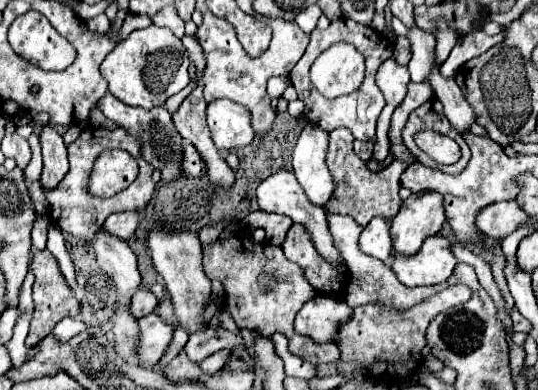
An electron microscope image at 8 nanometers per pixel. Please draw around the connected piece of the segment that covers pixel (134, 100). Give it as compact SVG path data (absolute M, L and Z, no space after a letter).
M145 27L133 31L101 63L101 75L109 83L109 93L131 107L153 109L189 85L189 55L179 37L163 27Z

